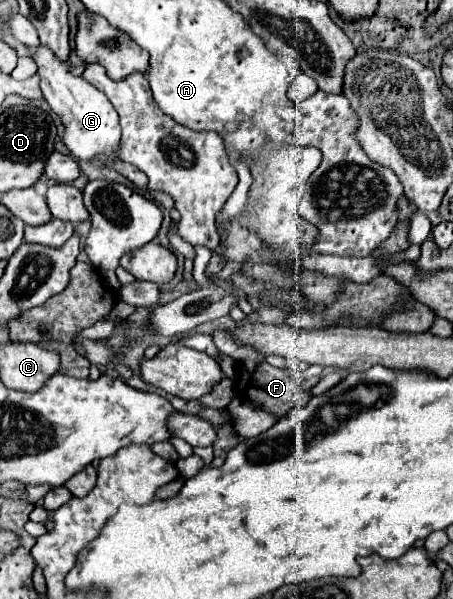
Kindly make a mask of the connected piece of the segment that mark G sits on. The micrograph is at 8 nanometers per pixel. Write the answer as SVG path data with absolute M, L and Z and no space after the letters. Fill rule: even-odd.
M46 46L34 48L32 54L40 68L38 76L40 76L42 94L46 96L46 102L50 104L50 108L60 116L60 122L64 126L62 144L70 150L70 154L82 162L94 162L100 154L120 160L118 156L120 122L118 122L118 112L110 104L110 100L92 84L88 84L84 78L72 76L68 70L68 64L54 58L54 54L46 50Z

